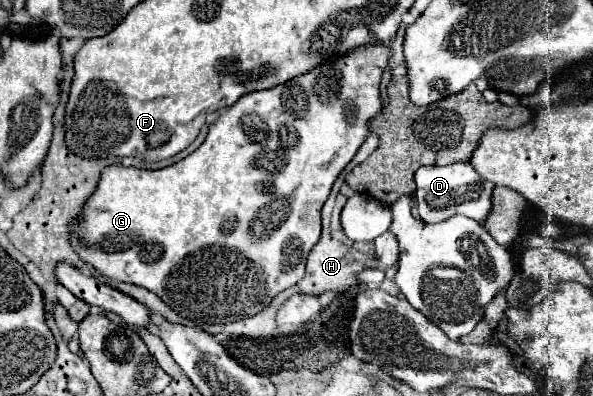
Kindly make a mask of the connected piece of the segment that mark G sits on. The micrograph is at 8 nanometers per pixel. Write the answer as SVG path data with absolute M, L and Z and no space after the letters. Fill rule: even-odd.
M367 44L359 46L355 50L349 50L347 54L341 54L339 58L333 58L329 62L323 62L321 66L285 82L269 90L251 92L239 98L237 104L223 110L217 122L209 126L209 134L205 142L187 158L181 162L167 166L163 170L137 170L137 168L125 168L119 164L107 166L101 172L99 186L95 192L87 198L83 204L83 210L77 216L77 222L71 224L69 240L73 250L79 254L79 258L87 264L91 264L99 274L107 276L113 282L129 282L141 288L147 288L149 292L157 294L171 310L175 310L179 316L189 318L197 324L227 324L235 322L247 316L253 316L267 308L271 300L287 290L293 288L305 274L305 262L311 252L311 248L317 244L321 236L321 208L325 200L329 198L331 186L341 174L341 170L353 160L365 138L369 136L369 122L381 112L381 96L379 96L379 82L381 76L391 60L393 50L387 44Z

